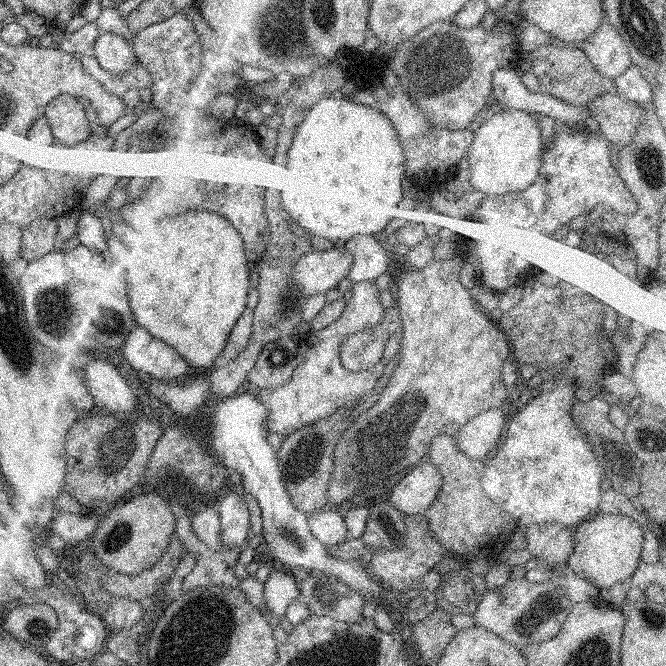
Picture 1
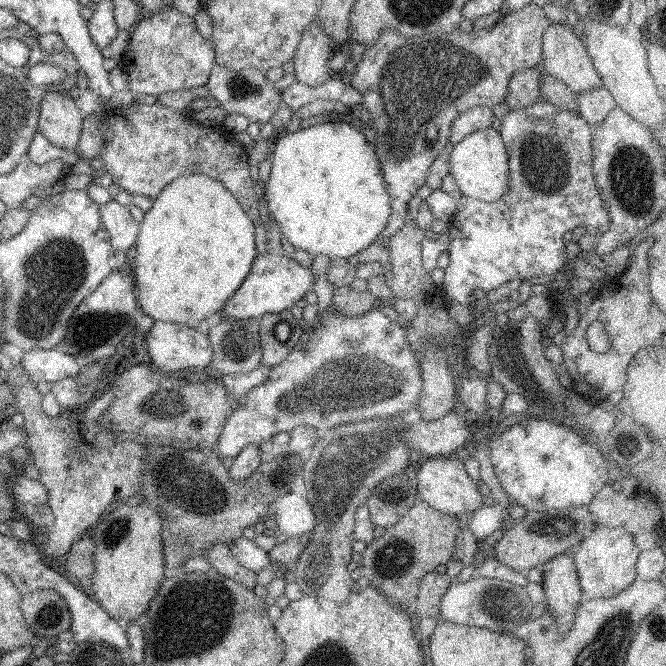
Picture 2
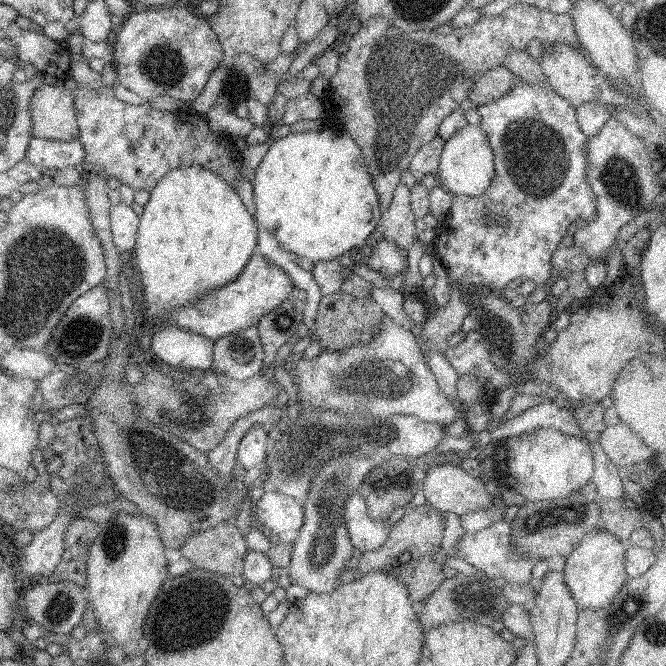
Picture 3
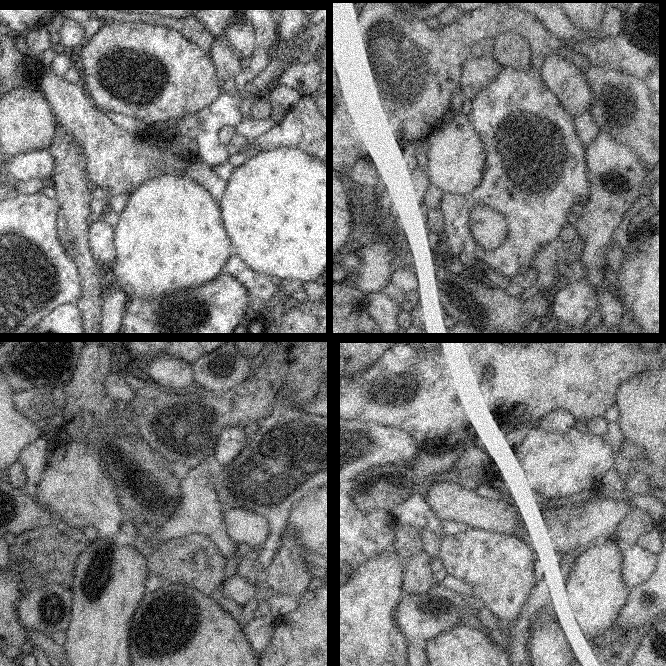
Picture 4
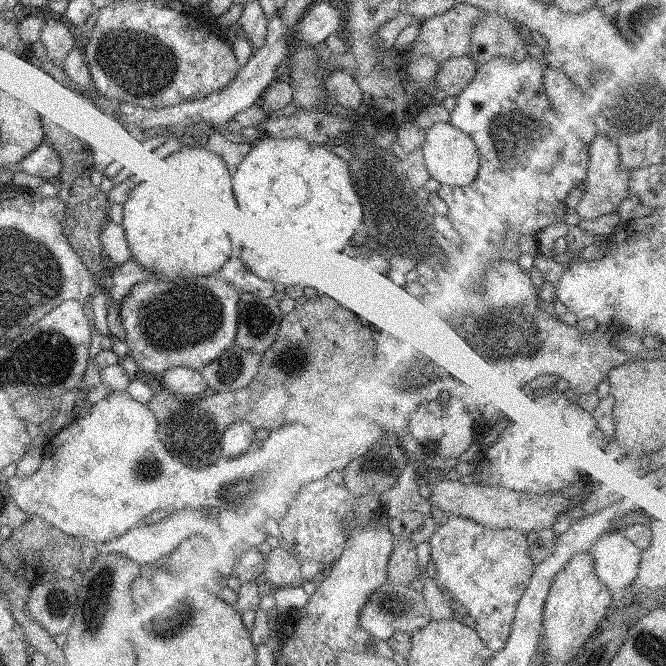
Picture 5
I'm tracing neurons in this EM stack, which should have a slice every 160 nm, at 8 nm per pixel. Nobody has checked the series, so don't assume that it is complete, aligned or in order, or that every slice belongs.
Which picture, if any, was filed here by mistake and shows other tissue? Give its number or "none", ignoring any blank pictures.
none

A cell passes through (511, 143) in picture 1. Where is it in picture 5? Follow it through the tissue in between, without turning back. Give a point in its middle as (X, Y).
(451, 156)

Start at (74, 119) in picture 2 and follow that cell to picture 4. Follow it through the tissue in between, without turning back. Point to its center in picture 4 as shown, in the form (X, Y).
(23, 122)

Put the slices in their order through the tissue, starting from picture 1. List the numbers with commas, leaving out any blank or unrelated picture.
1, 2, 3, 4, 5

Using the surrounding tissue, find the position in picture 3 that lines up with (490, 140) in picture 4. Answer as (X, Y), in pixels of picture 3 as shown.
(486, 142)

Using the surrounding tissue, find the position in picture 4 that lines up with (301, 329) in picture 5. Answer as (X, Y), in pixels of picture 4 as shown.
(295, 324)

